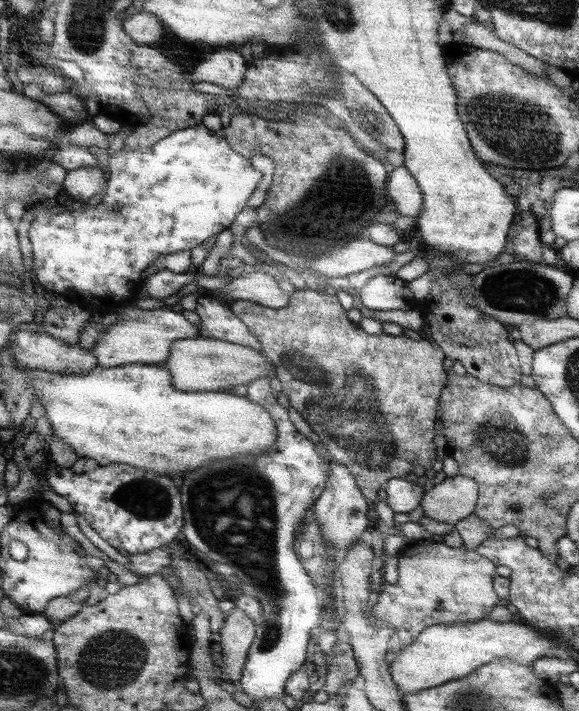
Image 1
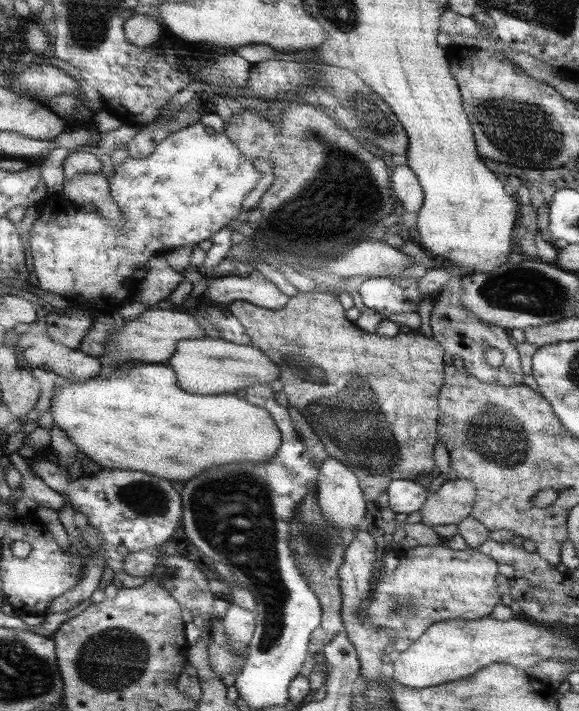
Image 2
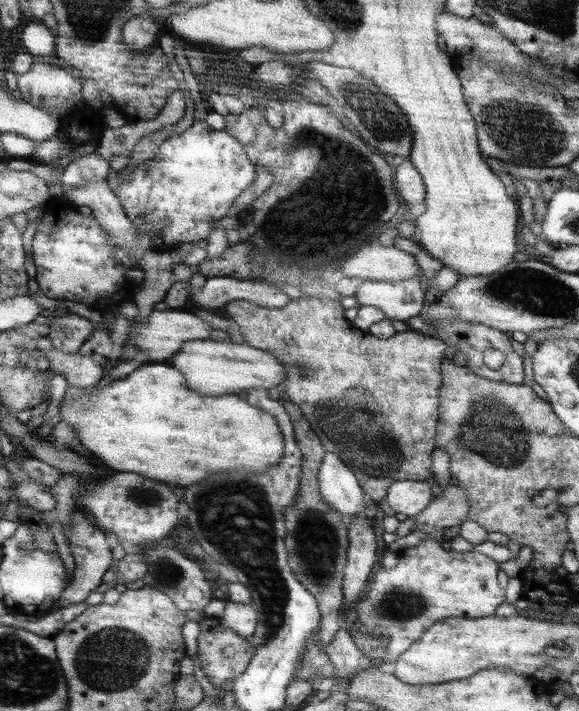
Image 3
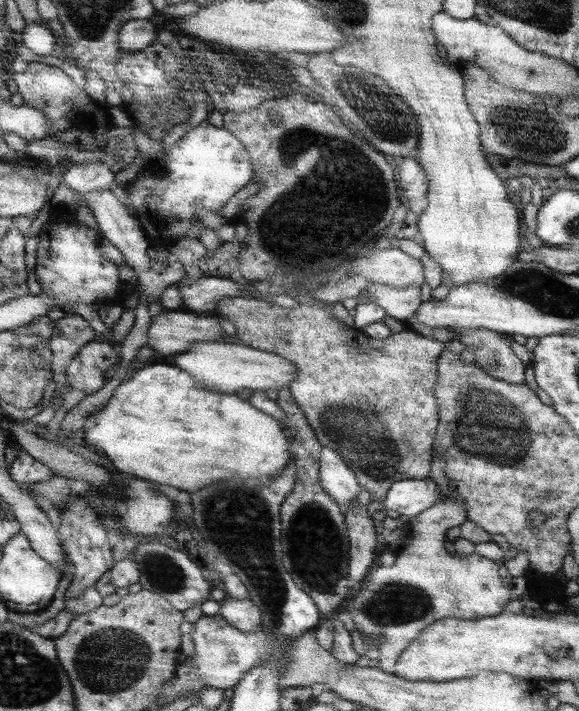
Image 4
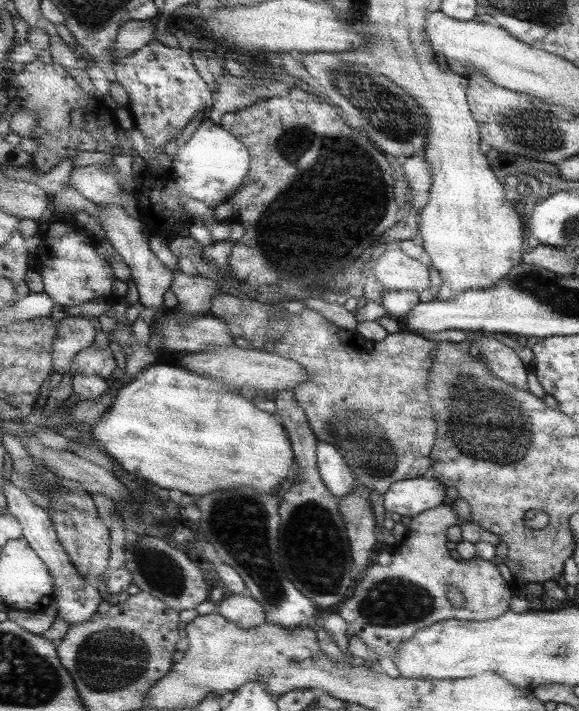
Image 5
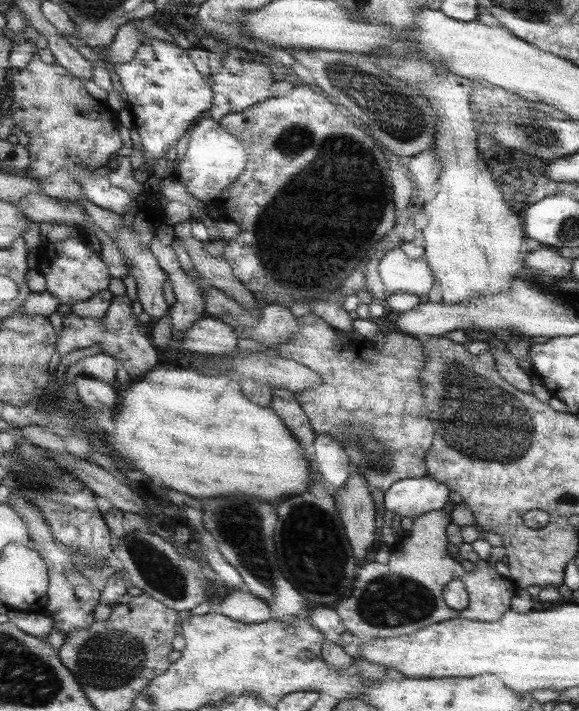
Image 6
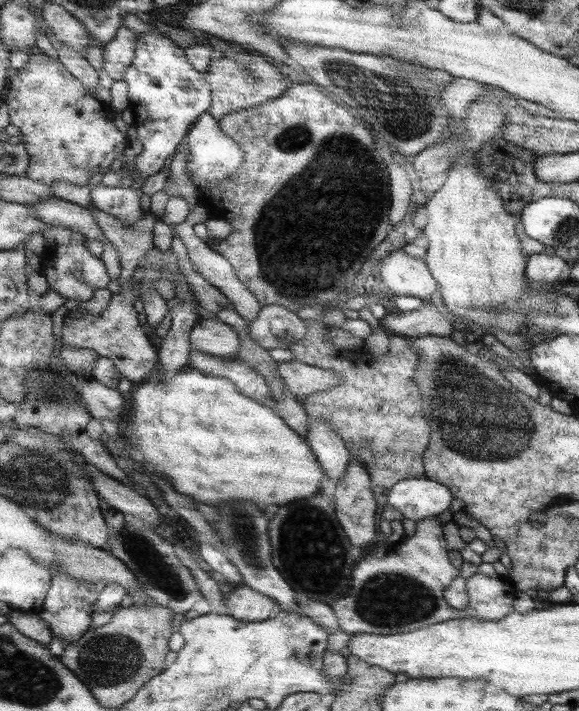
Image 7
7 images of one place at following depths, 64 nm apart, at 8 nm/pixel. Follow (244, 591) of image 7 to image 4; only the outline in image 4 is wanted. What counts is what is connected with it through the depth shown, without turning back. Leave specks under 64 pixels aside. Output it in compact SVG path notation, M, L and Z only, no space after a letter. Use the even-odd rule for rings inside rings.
M249 599L245 600L223 600L220 602L218 613L230 626L238 628L240 632L252 632L262 623L260 608Z

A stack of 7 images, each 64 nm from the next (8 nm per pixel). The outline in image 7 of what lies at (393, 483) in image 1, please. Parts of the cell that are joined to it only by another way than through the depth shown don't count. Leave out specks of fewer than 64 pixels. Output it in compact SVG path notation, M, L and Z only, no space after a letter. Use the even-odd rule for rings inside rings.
M407 479L388 492L388 506L416 523L440 515L450 506L454 496L441 483L429 479Z

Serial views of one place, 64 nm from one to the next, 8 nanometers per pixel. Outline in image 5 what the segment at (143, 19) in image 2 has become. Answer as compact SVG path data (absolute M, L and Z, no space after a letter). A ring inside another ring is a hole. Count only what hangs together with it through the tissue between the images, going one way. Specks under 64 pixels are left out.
M139 19L126 22L118 30L112 56L115 56L116 60L131 56L154 40L154 32L154 26L149 20Z

